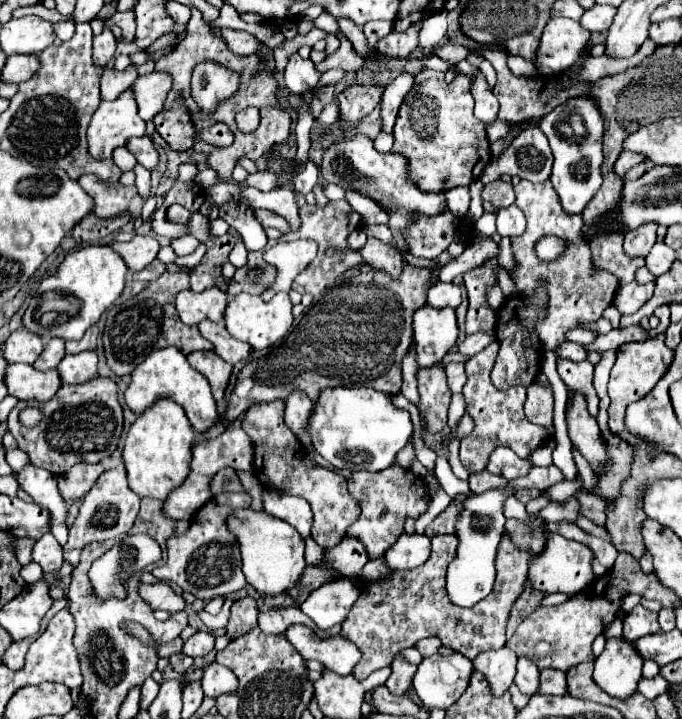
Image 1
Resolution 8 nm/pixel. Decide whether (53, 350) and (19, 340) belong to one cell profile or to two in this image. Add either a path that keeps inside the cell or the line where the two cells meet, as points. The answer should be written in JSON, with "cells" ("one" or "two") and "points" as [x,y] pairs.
{"cells":"two","points":[[33,365],[38,360],[40,353],[42,353],[43,351],[45,345],[44,339]]}

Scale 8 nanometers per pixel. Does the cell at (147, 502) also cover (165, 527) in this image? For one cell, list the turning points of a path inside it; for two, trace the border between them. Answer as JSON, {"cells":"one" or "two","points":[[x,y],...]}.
{"cells":"one","points":[[155,515]]}

